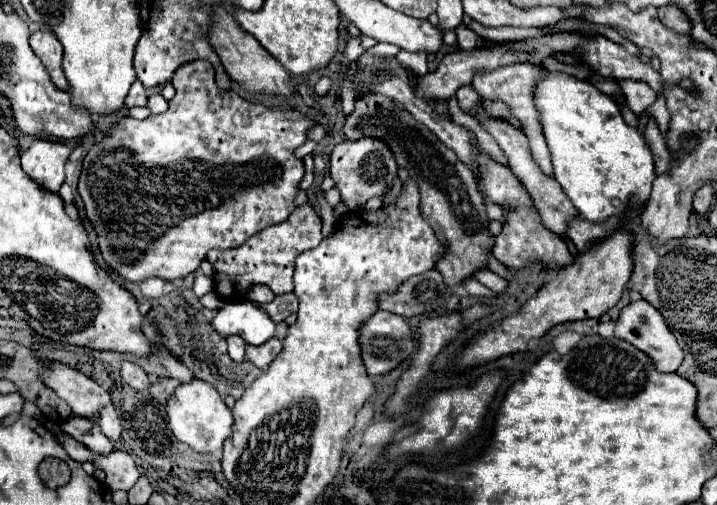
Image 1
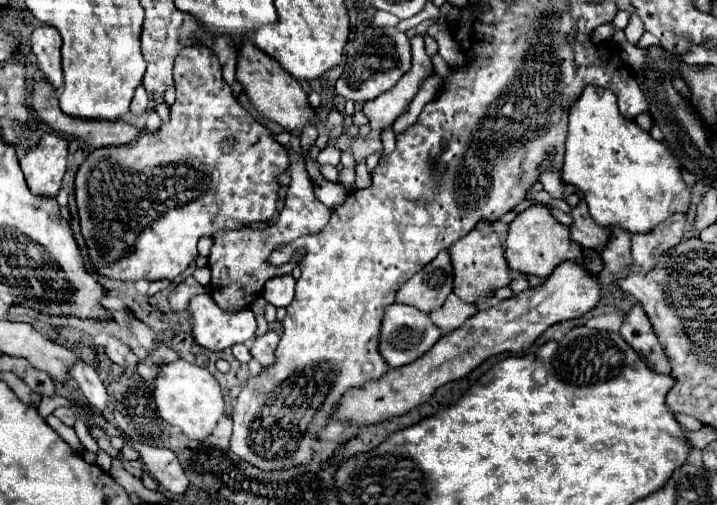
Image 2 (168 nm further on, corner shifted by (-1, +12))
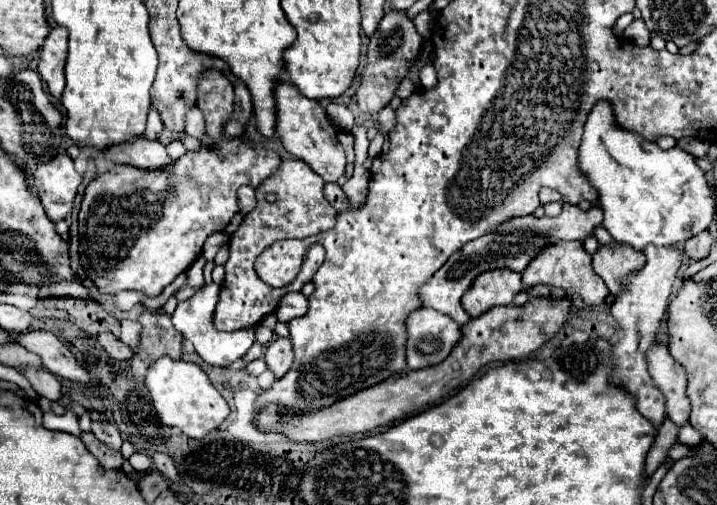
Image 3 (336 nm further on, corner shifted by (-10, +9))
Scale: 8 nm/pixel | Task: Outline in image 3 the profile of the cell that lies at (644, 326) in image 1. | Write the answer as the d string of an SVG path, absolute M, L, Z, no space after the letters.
M660 343L648 351L648 365L656 387L666 395L668 417L678 427L686 425L690 419L690 399L686 395L684 367Z

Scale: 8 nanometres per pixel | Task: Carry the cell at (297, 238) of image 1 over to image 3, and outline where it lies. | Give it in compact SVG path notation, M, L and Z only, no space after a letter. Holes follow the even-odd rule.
M282 161L274 177L264 179L260 187L256 187L256 207L252 213L244 217L238 231L230 237L230 259L224 265L226 277L220 289L220 299L214 311L214 327L218 331L238 331L256 327L266 315L274 313L282 295L290 291L302 291L304 283L312 281L314 275L298 275L294 283L284 289L274 289L266 285L254 271L256 257L274 241L294 239L294 237L310 237L320 231L328 231L336 225L336 211L324 197L324 183L304 161ZM268 193L274 193L278 199L274 203L264 201Z

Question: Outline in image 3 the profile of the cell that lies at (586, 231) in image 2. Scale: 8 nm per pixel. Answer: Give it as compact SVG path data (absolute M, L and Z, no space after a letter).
M626 245L600 247L598 253L592 257L592 267L594 273L600 275L602 281L608 285L610 293L618 297L620 291L626 287L628 275L644 267L644 259L644 253L638 253Z

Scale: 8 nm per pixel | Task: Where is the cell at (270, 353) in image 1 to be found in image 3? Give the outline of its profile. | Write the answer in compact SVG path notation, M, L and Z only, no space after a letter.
M274 337L264 353L264 361L268 369L276 375L276 379L284 377L294 361L294 351L292 351L292 341L284 337Z

